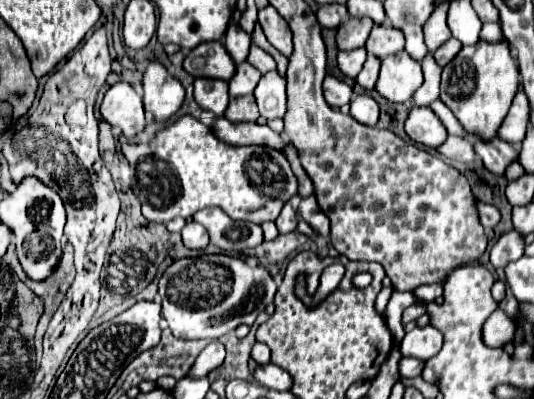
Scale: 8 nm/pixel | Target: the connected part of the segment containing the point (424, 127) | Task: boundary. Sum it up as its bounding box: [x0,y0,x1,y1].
[406,106,448,148]

